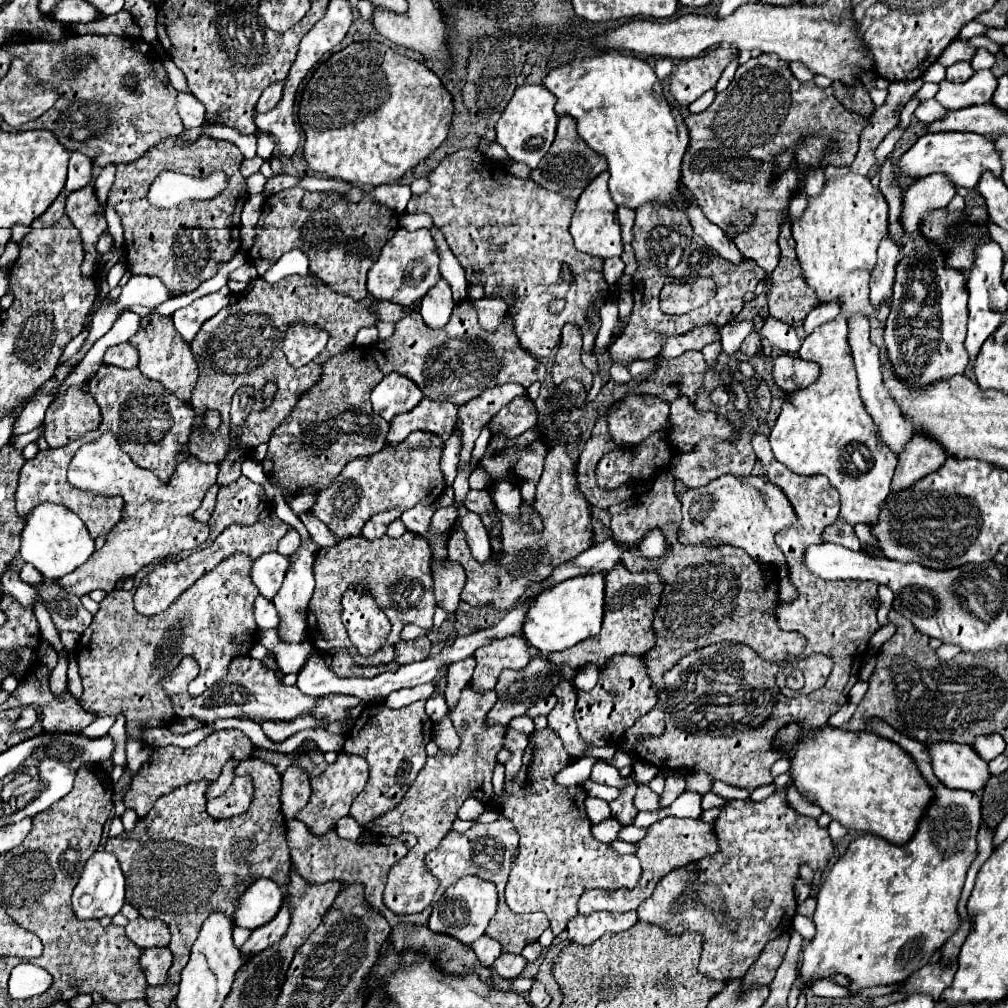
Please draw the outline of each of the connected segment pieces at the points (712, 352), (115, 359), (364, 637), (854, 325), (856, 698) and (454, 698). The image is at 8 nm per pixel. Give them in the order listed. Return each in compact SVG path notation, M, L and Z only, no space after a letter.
M717 340L717 342L711 342L711 344L707 344L707 346L703 346L703 356L705 356L705 360L707 360L707 364L713 364L715 360L717 360L717 356L719 356L719 352L721 352L721 342Z
M129 342L111 346L111 348L105 352L105 364L117 366L117 368L137 368L135 348L131 348Z
M355 588L355 590L349 590L345 596L343 596L343 624L349 632L349 638L353 642L353 646L357 648L357 652L361 656L373 656L389 638L389 632L391 632L391 624L387 620L387 616L379 610L379 606L373 602L371 596L363 598L363 590L361 588Z
M855 316L855 320L851 320L851 324L849 324L849 346L851 346L851 354L853 354L853 362L855 362L855 370L857 370L857 378L859 378L859 392L861 392L865 410L871 414L873 422L877 424L883 444L887 444L887 448L891 448L899 456L903 452L903 448L907 446L907 442L911 440L913 430L911 430L911 424L907 424L907 420L903 420L903 416L899 416L895 402L891 400L891 396L887 396L887 390L883 388L881 368L879 368L879 348L873 348L873 344L869 342L867 320L863 320L863 316Z
M859 680L859 682L851 688L851 692L849 692L849 700L851 700L853 704L859 704L859 702L863 700L863 696L865 696L867 688L869 688L869 684L867 684L865 680Z
M469 656L461 662L453 662L449 666L449 710L455 708L455 704L459 702L459 694L463 690L463 686L471 680L475 670L475 658Z

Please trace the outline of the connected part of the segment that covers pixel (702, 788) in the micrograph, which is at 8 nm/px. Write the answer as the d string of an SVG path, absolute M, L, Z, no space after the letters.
M695 772L695 774L687 776L687 790L689 792L705 794L711 790L711 784L713 784L713 780L705 772Z

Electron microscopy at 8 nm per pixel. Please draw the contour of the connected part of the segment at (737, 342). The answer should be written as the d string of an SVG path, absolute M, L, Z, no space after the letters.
M741 320L741 322L729 322L725 326L717 326L717 334L722 338L722 352L725 354L733 354L735 350L739 350L743 338L753 332L755 322L753 320Z

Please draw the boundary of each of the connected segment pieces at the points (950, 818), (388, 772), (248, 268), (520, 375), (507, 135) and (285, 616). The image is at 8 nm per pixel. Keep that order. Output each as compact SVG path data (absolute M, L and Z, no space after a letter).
M879 718L869 720L867 728L879 736L893 740L909 753L915 760L921 776L929 782L933 790L933 800L925 808L917 824L917 832L907 844L899 846L875 834L863 834L855 838L847 846L847 852L835 862L829 876L819 888L817 910L813 916L817 934L811 942L805 942L803 946L801 976L811 982L827 978L831 974L845 974L851 980L851 992L857 992L865 986L889 986L901 982L909 974L923 968L933 956L933 952L957 932L957 928L961 926L957 906L965 884L965 874L977 858L977 832L981 824L979 796L967 790L951 790L943 782L939 782L931 770L931 759L924 744L899 733Z
M425 700L413 702L399 710L391 710L385 704L367 706L355 720L351 732L345 736L343 750L349 754L361 754L369 762L369 780L363 792L353 800L349 816L357 820L359 826L381 818L403 800L407 788L417 778L419 770L425 766L425 746L433 740L433 722L425 714Z
M245 262L243 268L235 270L235 272L229 276L229 280L241 280L241 282L251 282L251 280L255 280L255 278L257 278L257 272L255 272L255 266L253 266L251 262Z
M469 300L455 306L451 320L445 328L429 328L419 312L413 312L395 324L395 334L389 340L375 342L371 346L375 362L383 374L399 372L415 380L423 394L431 400L449 400L457 406L467 404L467 400L479 396L485 388L501 386L507 382L517 382L529 388L535 380L543 382L547 378L545 364L537 362L529 352L525 352L511 332L511 320L503 318L497 332L485 332Z
M521 86L515 90L511 102L503 110L495 126L497 132L495 140L507 150L507 154L515 162L523 162L529 168L535 168L547 154L549 146L555 140L555 130L557 130L557 114L553 110L555 102L557 102L555 96L545 86Z
M309 542L309 544L301 544L297 548L297 552L289 556L291 566L289 566L289 570L285 574L281 590L273 598L273 606L275 606L275 610L277 610L279 618L281 618L281 622L277 626L279 640L285 642L285 644L301 644L305 640L305 634L307 634L307 604L309 604L309 600L313 596L313 588L315 588L311 566L313 566L317 550L319 550L319 546L315 542Z

